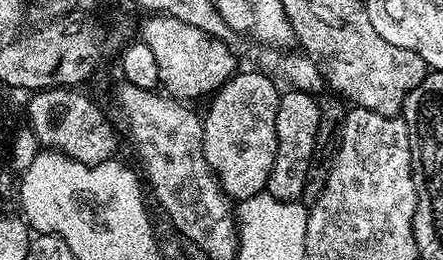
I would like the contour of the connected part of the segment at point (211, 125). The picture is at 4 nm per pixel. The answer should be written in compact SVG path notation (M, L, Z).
M248 70L245 74L243 74L243 72L233 74L231 80L229 80L221 90L211 95L209 102L212 103L209 104L208 111L203 111L202 121L204 123L204 155L206 156L206 164L210 167L213 174L216 175L216 179L220 182L224 193L233 200L243 200L255 194L265 193L268 185L268 177L270 176L270 168L274 168L274 156L276 155L276 125L278 124L278 108L280 107L281 97L281 91L276 91L275 84L272 83L266 75L259 74L256 70Z

